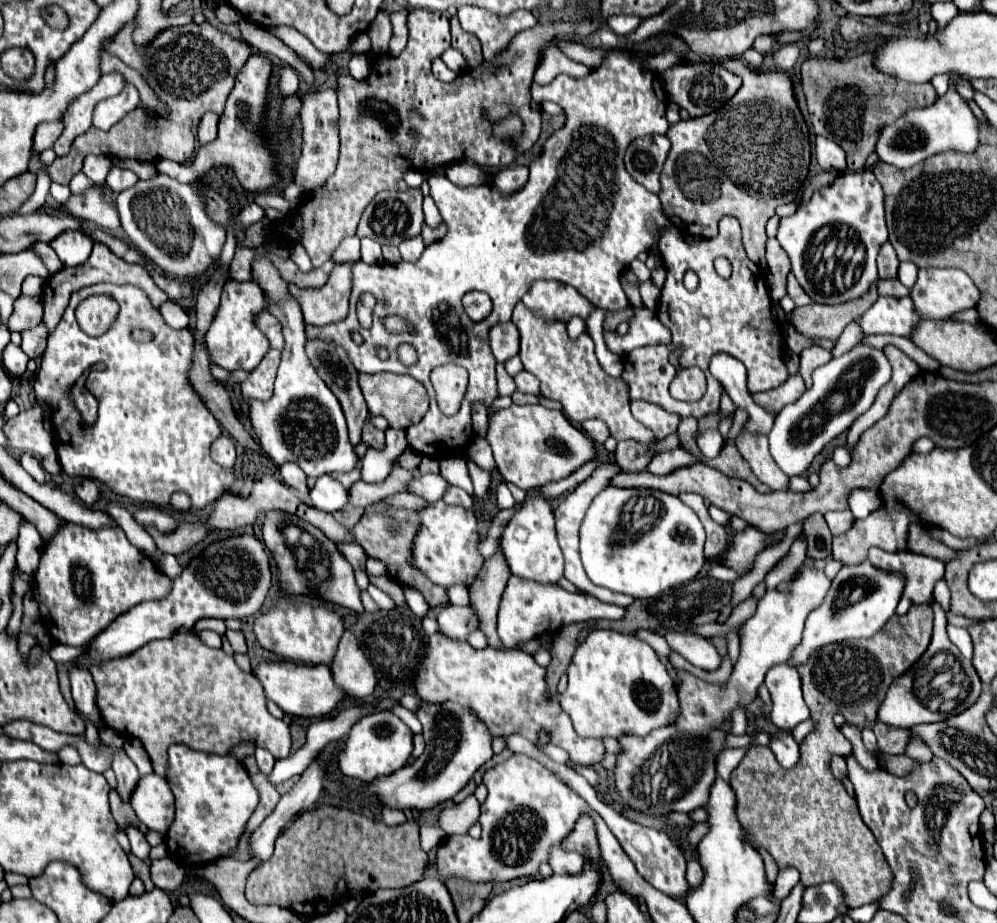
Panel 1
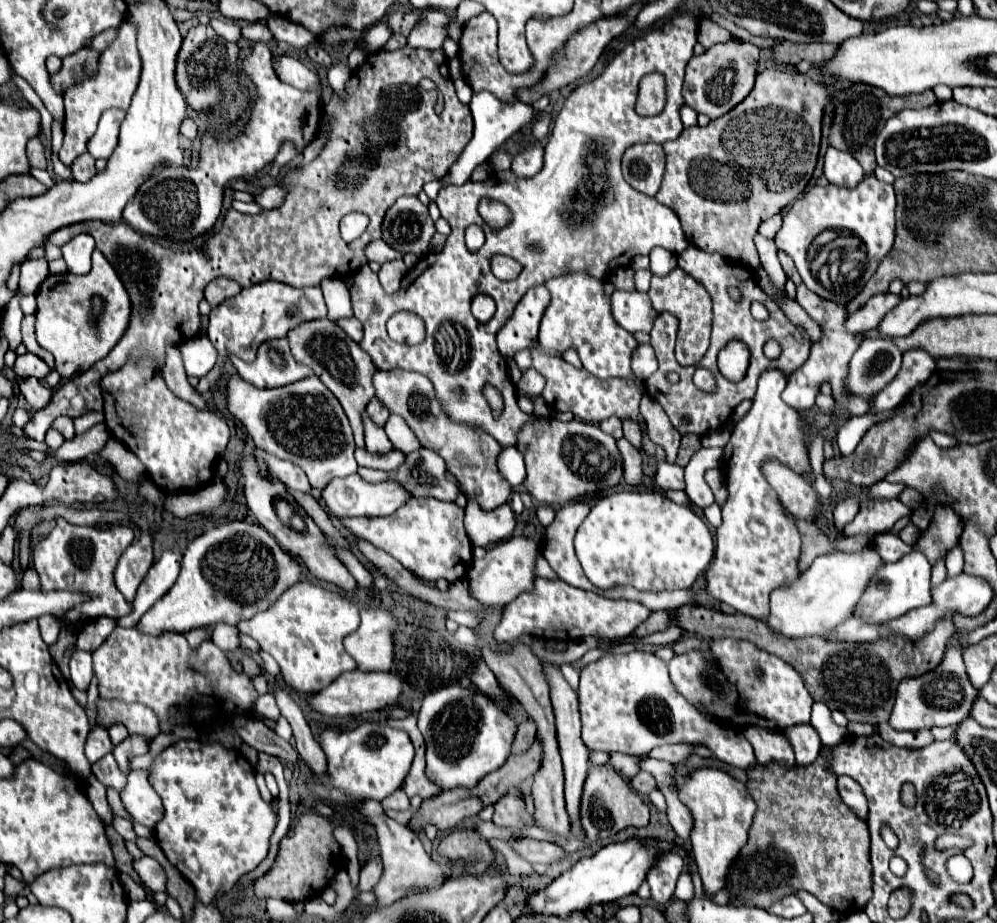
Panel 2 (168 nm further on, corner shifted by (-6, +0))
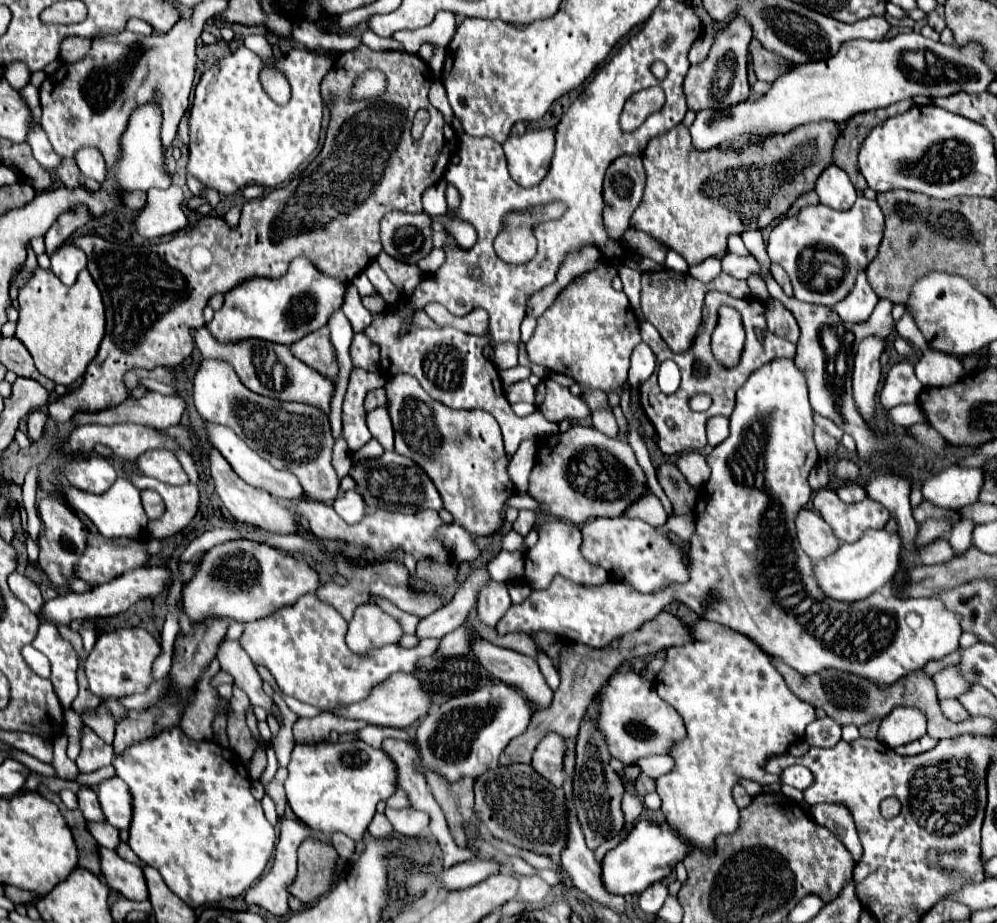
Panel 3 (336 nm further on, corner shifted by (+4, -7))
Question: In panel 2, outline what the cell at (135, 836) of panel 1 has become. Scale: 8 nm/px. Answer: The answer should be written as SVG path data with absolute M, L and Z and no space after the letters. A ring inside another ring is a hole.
M113 815L113 827L115 827L115 831L117 831L123 839L131 839L131 841L137 839L137 835L135 835L133 825L131 825L129 819L123 819L123 817L119 817L119 815Z

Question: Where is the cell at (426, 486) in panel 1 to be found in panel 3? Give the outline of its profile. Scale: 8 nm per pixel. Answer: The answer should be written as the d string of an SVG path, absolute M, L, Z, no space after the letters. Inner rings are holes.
M347 490L333 500L333 510L347 522L359 524L363 516L367 516L367 504L357 490Z

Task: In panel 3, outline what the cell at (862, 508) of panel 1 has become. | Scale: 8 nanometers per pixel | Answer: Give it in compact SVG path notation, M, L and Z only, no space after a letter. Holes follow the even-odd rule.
M949 464L921 486L921 494L927 502L939 508L959 510L967 504L977 502L981 482L981 468L959 468L955 464Z

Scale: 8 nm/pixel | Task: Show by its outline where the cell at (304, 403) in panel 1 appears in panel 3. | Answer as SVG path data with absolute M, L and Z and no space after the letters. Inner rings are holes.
M203 360L193 382L193 398L199 414L211 422L211 424L221 424L231 428L249 448L253 448L261 458L271 462L279 470L289 470L293 472L303 488L303 498L305 500L317 500L323 504L329 504L337 498L339 494L339 478L337 472L331 464L333 458L333 444L335 438L331 434L331 424L329 424L329 414L323 412L317 406L311 404L301 404L301 402L283 402L283 400L273 400L267 396L259 396L245 388L235 374L235 370L221 362L221 360Z

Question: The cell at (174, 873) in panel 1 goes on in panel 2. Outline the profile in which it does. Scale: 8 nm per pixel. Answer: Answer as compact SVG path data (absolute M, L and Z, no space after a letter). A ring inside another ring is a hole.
M153 857L135 859L133 869L139 873L145 889L149 889L151 893L165 891L165 871Z

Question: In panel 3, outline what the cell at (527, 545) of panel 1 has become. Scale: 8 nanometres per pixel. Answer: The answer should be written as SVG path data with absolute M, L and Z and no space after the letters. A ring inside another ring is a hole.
M485 566L473 568L471 574L465 578L463 584L459 584L455 596L445 608L435 610L433 614L425 616L417 626L419 638L443 638L445 634L461 628L467 620L471 610L477 606L479 592L485 584L491 582L491 576Z

